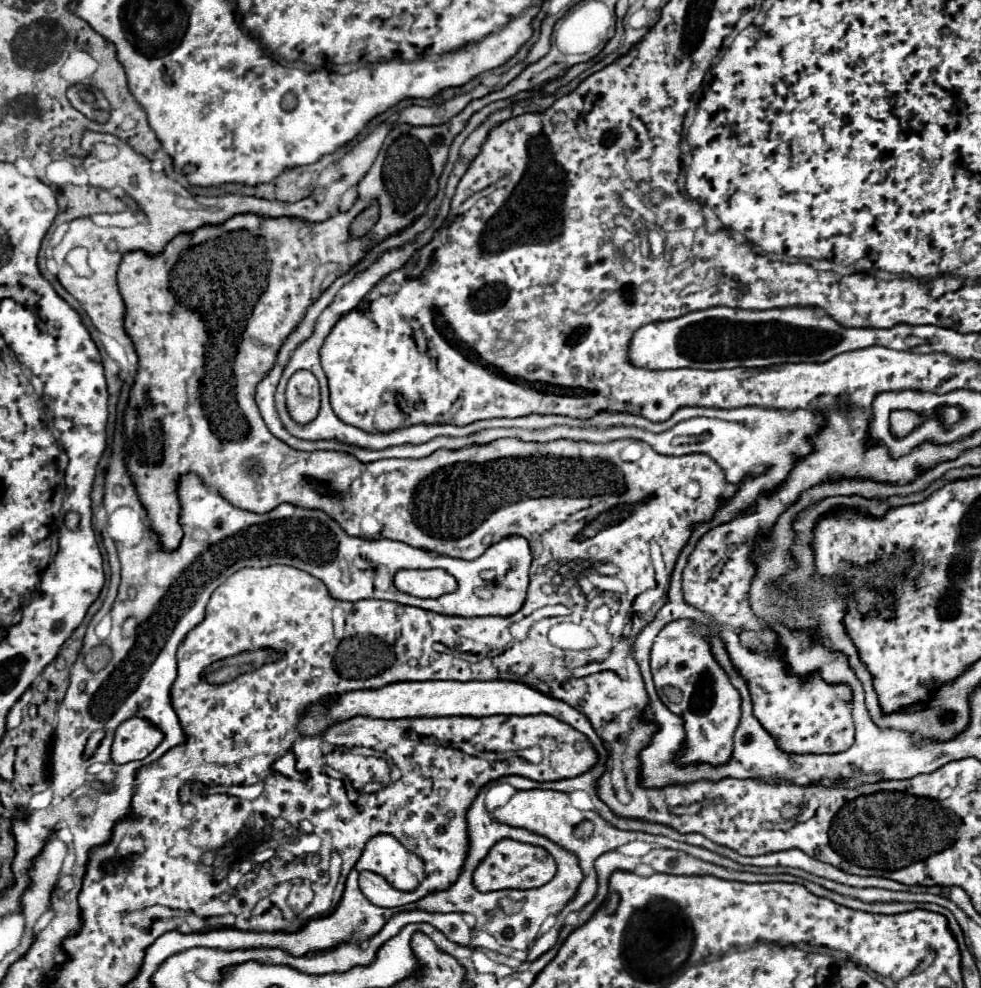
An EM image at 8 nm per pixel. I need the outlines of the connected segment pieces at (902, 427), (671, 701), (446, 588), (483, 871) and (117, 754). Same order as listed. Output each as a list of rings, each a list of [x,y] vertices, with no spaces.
[[[895,409],[889,415],[889,431],[895,439],[903,439],[909,433],[913,433],[915,427],[919,427],[925,421],[925,417],[917,411],[909,411],[909,409]]]
[[[679,619],[665,625],[661,633],[655,637],[655,643],[651,647],[651,673],[653,673],[653,681],[659,691],[661,701],[673,713],[679,713],[685,721],[687,741],[685,741],[685,755],[681,761],[683,763],[709,761],[713,765],[721,765],[729,761],[729,753],[733,751],[733,733],[741,719],[741,695],[731,685],[723,667],[715,661],[709,639],[707,639],[707,631],[701,631],[701,629],[707,629],[707,627],[693,619]]]
[[[443,569],[425,571],[399,571],[395,575],[395,587],[413,597],[441,597],[457,589],[457,581]]]
[[[501,839],[485,857],[485,861],[475,871],[475,885],[479,891],[497,891],[497,889],[533,889],[549,883],[555,875],[555,859],[541,847],[513,841],[513,839]]]
[[[129,719],[121,723],[113,739],[113,761],[129,763],[135,759],[145,759],[159,745],[159,729],[141,721]]]

